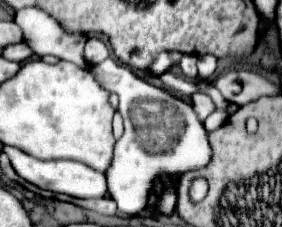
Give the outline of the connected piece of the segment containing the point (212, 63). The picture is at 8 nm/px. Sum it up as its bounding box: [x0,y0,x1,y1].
[198,54,218,79]

